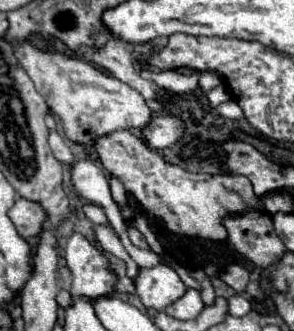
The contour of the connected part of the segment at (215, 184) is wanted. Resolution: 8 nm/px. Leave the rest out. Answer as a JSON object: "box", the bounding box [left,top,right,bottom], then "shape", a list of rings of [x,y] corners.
{"box":[95,130,265,244],"shape":[[[119,130],[109,136],[97,138],[95,140],[95,150],[99,154],[101,164],[105,166],[107,172],[117,176],[121,184],[135,196],[135,200],[143,206],[147,216],[161,220],[173,234],[177,236],[191,236],[191,238],[203,238],[203,240],[213,240],[213,242],[223,242],[227,244],[227,234],[225,234],[225,224],[221,218],[225,214],[245,214],[245,210],[261,210],[265,212],[263,202],[255,196],[249,178],[245,176],[213,176],[213,174],[193,174],[183,170],[181,166],[169,164],[163,160],[163,156],[155,150],[149,150],[141,138],[131,134],[129,130]]]}

